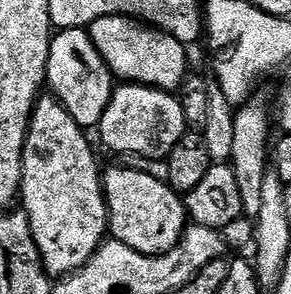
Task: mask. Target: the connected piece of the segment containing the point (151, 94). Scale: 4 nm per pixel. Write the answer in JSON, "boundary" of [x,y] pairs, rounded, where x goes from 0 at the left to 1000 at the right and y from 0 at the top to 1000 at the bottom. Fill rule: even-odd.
{"boundary":[[[443,279],[395,296],[344,425],[351,476],[385,514],[423,517],[433,531],[491,531],[502,544],[543,551],[567,548],[591,497],[605,497],[605,483],[619,483],[643,446],[625,344],[608,323]]]}

